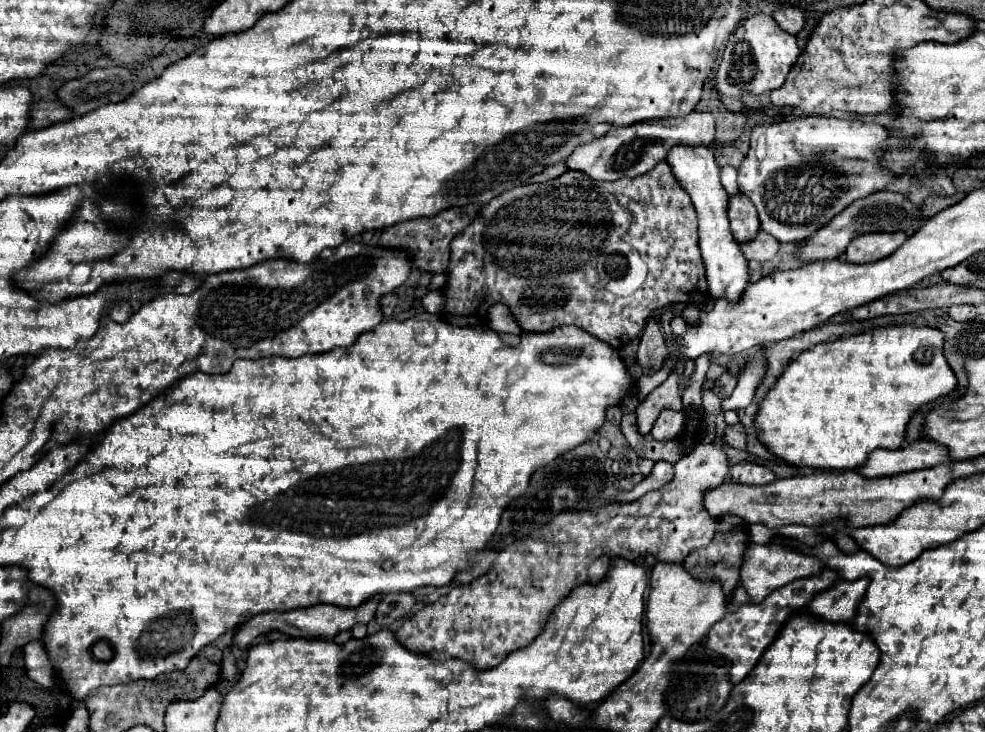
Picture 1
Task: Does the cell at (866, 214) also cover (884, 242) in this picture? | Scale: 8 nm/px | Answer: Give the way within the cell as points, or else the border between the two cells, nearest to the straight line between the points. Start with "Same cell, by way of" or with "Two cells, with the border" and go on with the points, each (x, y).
Two cells, with the border (843, 258), (846, 249), (848, 248), (848, 245), (856, 237), (859, 237), (860, 235), (881, 232), (895, 233), (896, 231), (905, 231), (909, 234)

